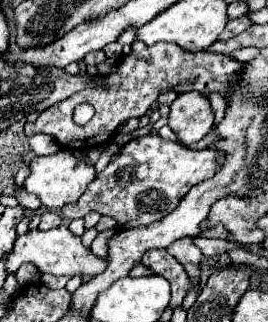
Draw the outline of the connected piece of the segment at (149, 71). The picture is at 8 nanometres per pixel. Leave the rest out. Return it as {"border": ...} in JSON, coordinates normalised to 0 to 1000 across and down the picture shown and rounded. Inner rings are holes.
{"border":[[[530,127],[493,134],[493,158],[440,189],[433,227],[396,233],[366,264],[336,264],[313,283],[276,289],[246,314],[194,326],[157,345],[127,382],[97,382],[97,419],[172,413],[194,419],[231,457],[269,469],[321,469],[343,450],[381,450],[403,425],[485,363],[537,357],[560,326],[590,307],[616,276],[646,276],[660,289],[739,283],[754,295],[813,289],[843,314],[866,301],[866,264],[888,252],[888,227],[903,227],[910,196],[813,165],[776,158],[694,158],[672,140],[642,134],[582,134],[537,140]],[[299,320],[336,320],[351,332],[351,363],[321,394],[291,394],[269,376],[269,345]]]}

